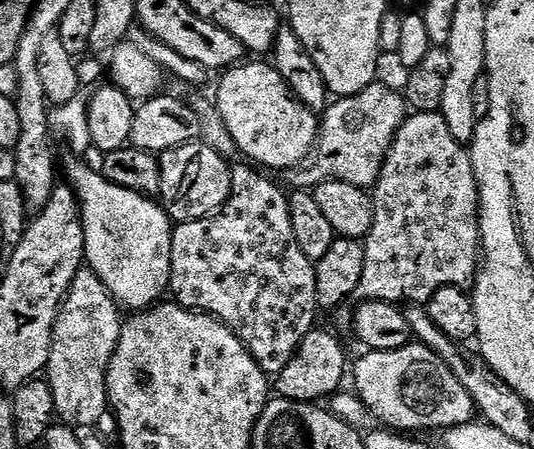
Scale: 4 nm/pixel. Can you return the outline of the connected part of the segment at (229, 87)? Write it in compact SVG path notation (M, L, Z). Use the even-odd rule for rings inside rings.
M247 60L232 66L220 77L223 79L219 82L219 91L215 94L213 105L218 110L219 119L225 124L229 136L233 136L235 149L240 155L252 158L247 160L256 167L286 172L298 167L315 149L320 119L291 93L290 87L274 65L267 63L266 66L263 63L266 61L263 60L251 61L255 62Z

